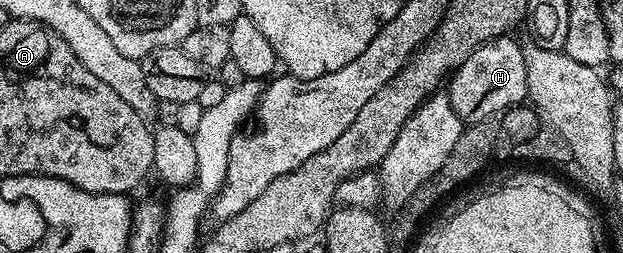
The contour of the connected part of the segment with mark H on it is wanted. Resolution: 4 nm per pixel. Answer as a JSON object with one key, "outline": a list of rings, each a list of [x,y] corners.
{"outline":[[[511,36],[494,38],[493,41],[485,43],[484,46],[478,46],[459,65],[459,69],[450,75],[449,97],[453,104],[453,112],[457,112],[457,116],[464,124],[484,122],[485,119],[501,113],[509,106],[520,105],[527,98],[527,73],[525,72],[523,47],[518,41],[515,43],[513,39],[514,37]]]}

